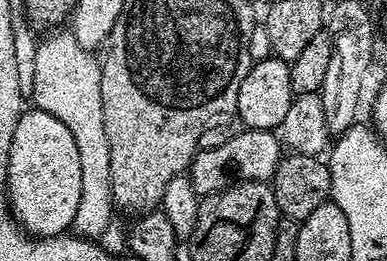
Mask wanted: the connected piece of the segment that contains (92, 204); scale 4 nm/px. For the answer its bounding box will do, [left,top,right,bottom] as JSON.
[32,30,116,240]

